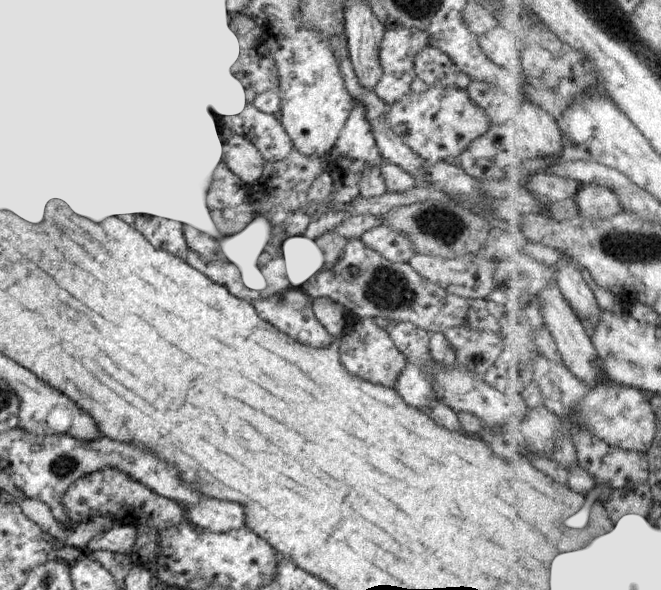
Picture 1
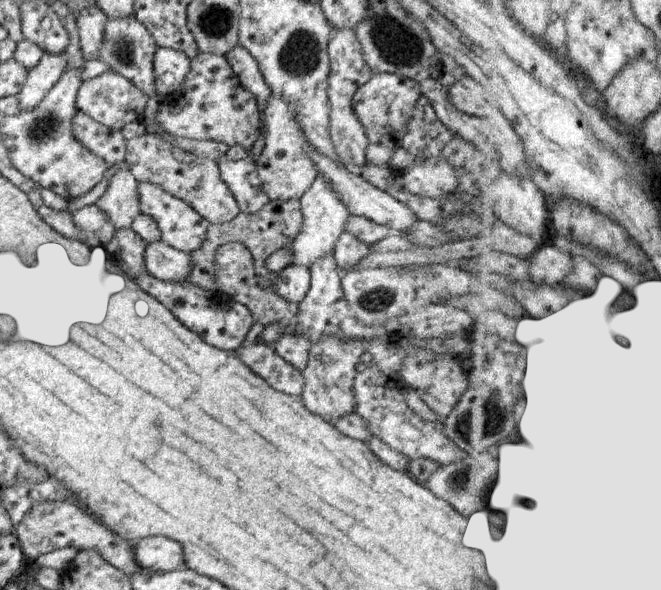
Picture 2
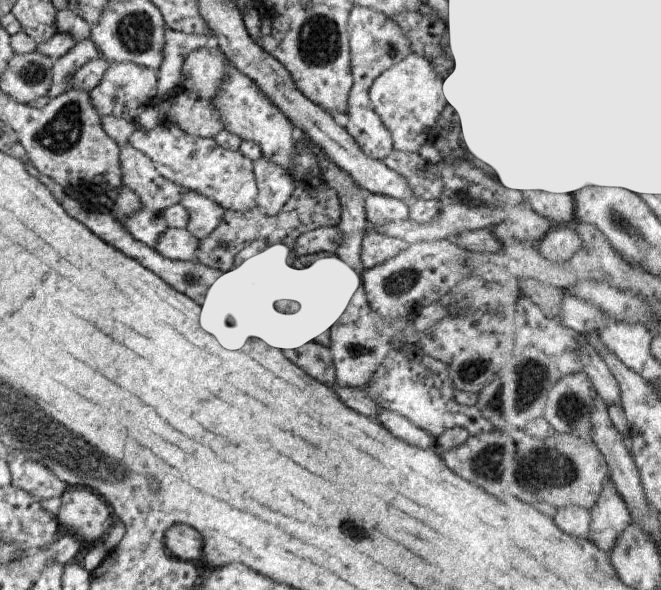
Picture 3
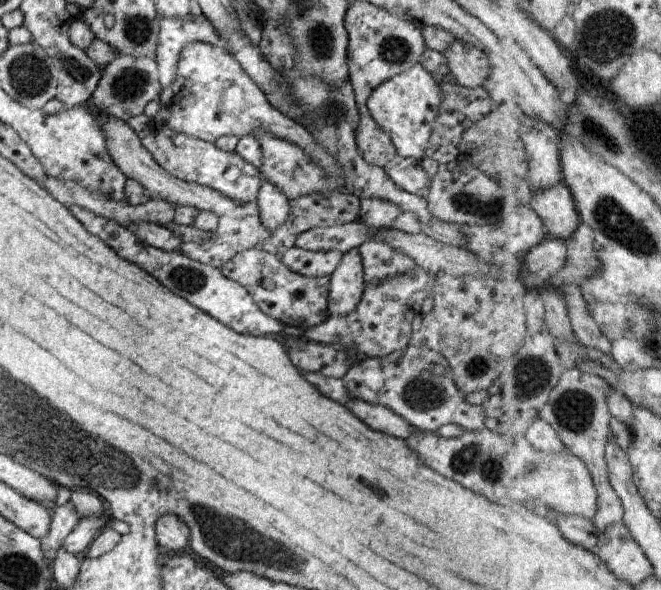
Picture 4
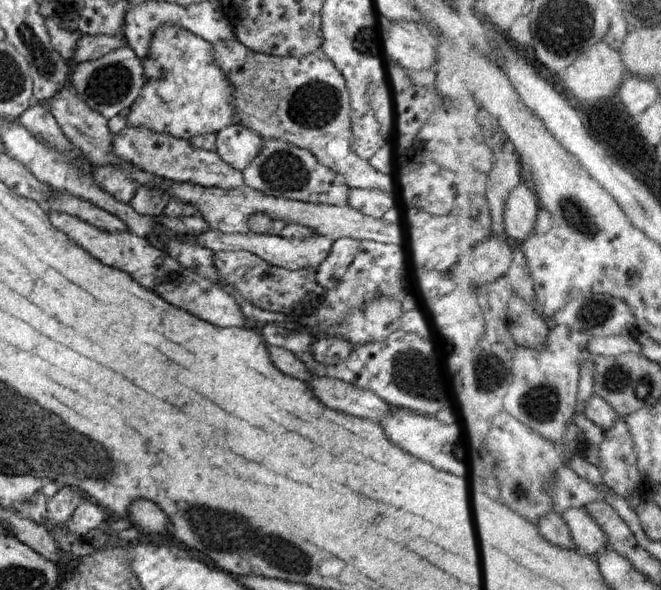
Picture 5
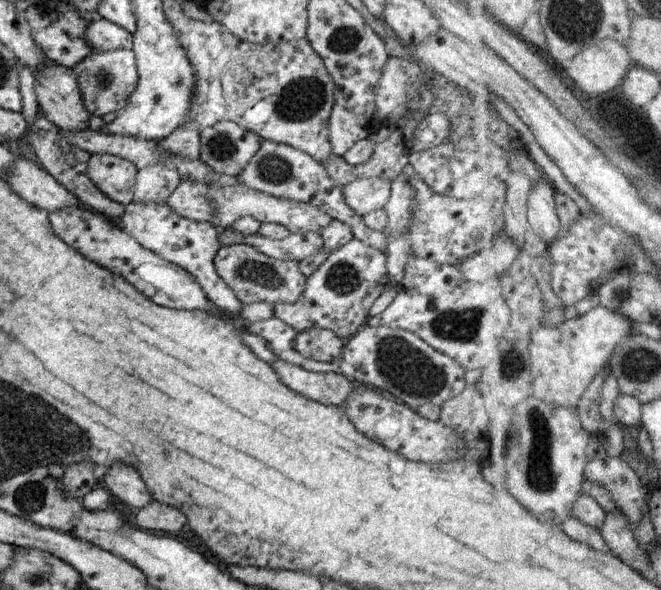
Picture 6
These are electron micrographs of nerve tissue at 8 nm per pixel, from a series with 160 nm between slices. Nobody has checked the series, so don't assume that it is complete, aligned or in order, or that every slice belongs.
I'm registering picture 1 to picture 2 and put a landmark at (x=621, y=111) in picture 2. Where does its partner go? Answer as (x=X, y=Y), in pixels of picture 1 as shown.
(x=645, y=51)

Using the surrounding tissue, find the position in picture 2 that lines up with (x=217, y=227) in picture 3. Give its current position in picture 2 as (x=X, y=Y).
(x=193, y=236)

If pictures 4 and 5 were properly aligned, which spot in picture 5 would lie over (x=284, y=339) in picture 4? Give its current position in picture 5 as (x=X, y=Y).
(x=274, y=332)

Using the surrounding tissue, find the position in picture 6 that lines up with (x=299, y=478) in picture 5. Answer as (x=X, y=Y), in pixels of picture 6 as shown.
(x=294, y=472)

